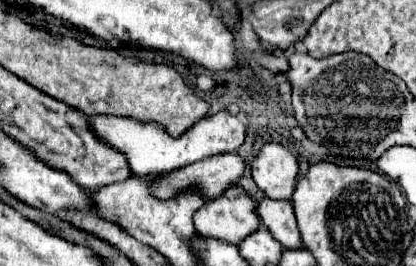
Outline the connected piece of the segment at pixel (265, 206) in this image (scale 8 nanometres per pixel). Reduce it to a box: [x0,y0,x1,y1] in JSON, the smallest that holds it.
[255,199,301,247]

